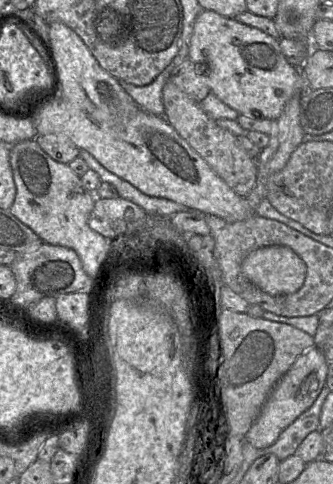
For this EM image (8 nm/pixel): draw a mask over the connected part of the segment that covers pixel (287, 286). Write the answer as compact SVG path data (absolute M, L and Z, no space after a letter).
M266 246L250 252L242 262L244 276L263 292L297 292L306 278L305 262L287 246Z

